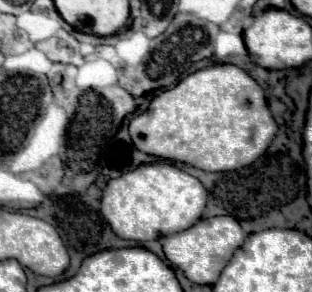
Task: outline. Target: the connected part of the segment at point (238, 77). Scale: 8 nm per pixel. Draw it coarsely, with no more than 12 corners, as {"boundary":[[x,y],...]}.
{"boundary":[[212,64],[130,122],[146,154],[206,172],[276,136],[264,90]]}

